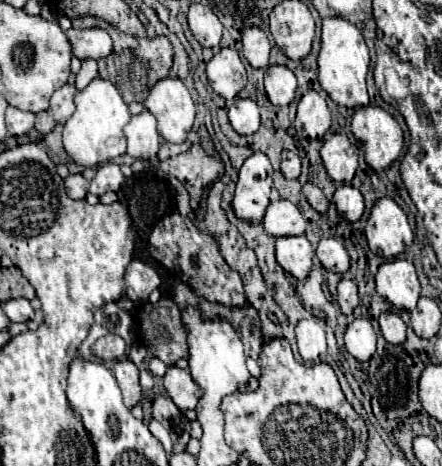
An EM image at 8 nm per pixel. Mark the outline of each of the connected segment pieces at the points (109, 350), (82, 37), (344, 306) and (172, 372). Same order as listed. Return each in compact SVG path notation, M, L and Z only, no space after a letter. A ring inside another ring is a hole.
M103 337L95 341L92 346L93 354L102 361L111 359L123 359L125 357L125 341L121 337Z
M67 29L65 31L71 47L73 47L73 55L77 55L79 59L103 59L111 53L113 43L111 37L103 31L103 29L93 29L93 31L81 31L81 29Z
M341 279L337 285L337 303L341 307L343 315L351 315L355 307L359 305L357 297L357 285L351 279Z
M169 367L165 377L163 377L163 387L167 391L167 395L171 397L171 401L181 409L195 409L195 405L199 403L203 391L201 387L191 379L189 371L179 369L179 367Z

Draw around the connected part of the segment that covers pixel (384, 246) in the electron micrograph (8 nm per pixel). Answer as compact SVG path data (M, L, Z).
M379 199L367 219L365 225L365 237L369 241L369 247L373 253L381 253L383 257L397 257L399 253L403 253L411 243L413 243L413 231L407 223L407 215L403 213L403 209L393 201L393 199Z

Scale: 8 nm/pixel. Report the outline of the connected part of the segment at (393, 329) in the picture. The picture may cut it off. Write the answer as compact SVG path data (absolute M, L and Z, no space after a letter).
M393 311L381 313L379 325L381 325L381 333L383 333L387 343L397 345L397 343L405 341L405 329L407 329L407 325L403 323L403 319L397 313L393 313Z

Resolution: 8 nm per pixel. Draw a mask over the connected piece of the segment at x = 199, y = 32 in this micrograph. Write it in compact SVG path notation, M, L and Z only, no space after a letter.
M195 3L195 5L189 7L187 21L189 21L189 29L191 29L193 37L203 47L209 47L209 49L219 47L223 25L219 23L219 19L217 19L217 15L213 11L209 11L203 5Z

